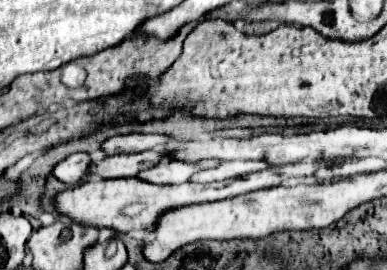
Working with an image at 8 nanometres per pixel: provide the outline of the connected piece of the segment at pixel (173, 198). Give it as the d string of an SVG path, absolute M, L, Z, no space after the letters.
M318 161L318 163L292 163L292 165L278 165L264 169L260 173L250 173L242 177L230 177L224 181L212 181L212 183L182 183L182 185L154 185L148 181L142 181L138 177L120 177L120 179L102 179L102 177L86 177L80 185L74 189L62 191L56 197L56 207L62 215L88 223L92 227L106 227L114 229L118 233L136 231L136 229L150 229L158 223L158 217L164 215L170 209L186 207L186 205L198 205L198 203L210 203L210 201L222 201L236 195L244 195L258 189L278 187L282 181L292 177L310 179L318 173L320 167L330 169L332 161Z

